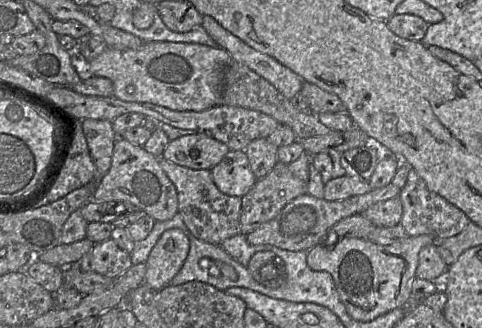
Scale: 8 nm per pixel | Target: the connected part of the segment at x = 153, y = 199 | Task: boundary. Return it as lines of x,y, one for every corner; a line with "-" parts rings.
121,137
115,141
111,166
96,187
93,200
130,203
155,221
170,220
178,213
177,190
160,167
159,158

